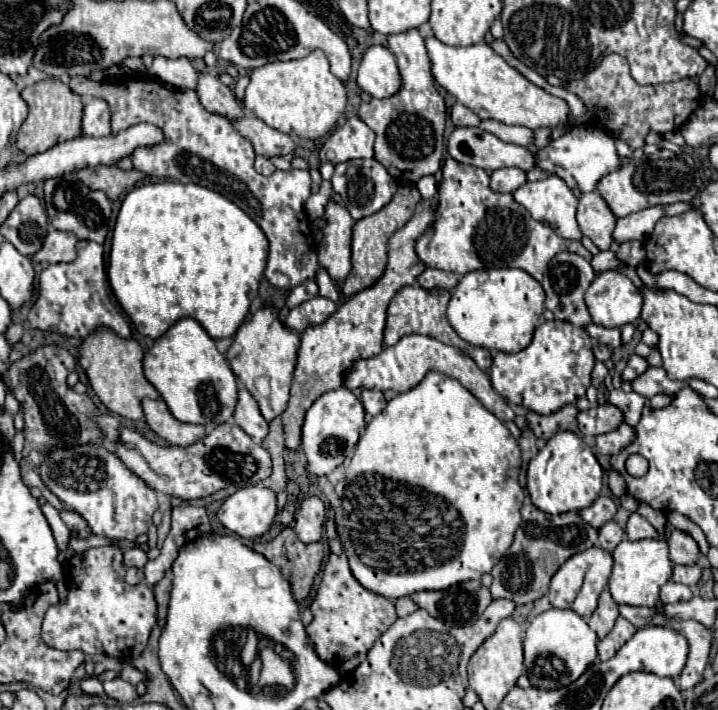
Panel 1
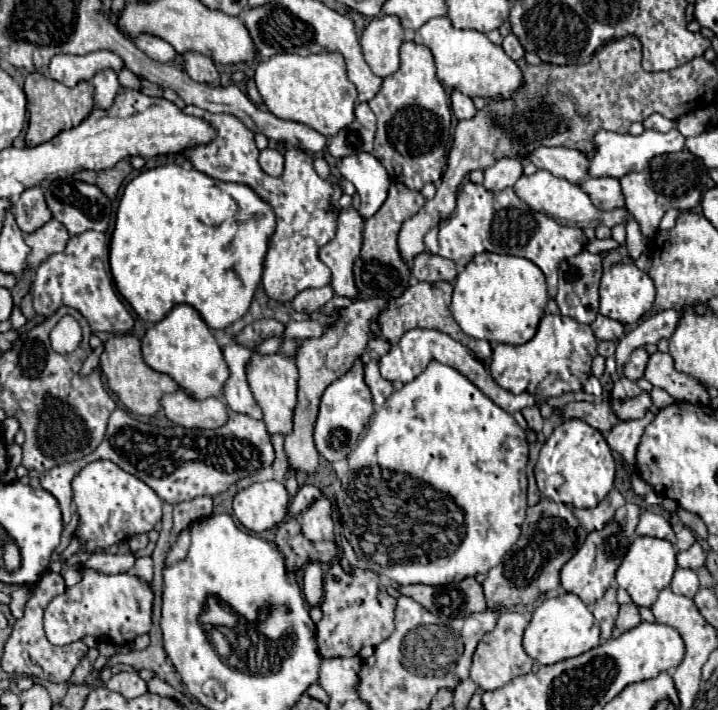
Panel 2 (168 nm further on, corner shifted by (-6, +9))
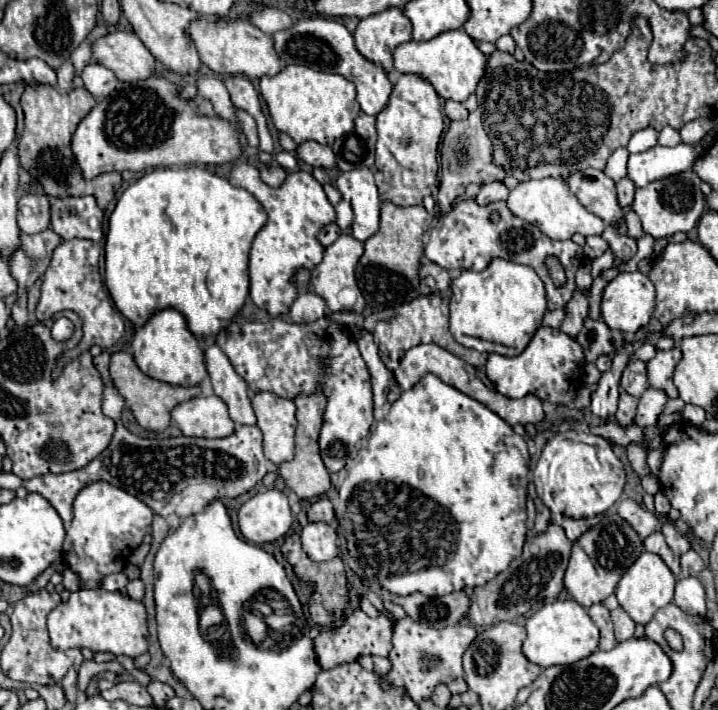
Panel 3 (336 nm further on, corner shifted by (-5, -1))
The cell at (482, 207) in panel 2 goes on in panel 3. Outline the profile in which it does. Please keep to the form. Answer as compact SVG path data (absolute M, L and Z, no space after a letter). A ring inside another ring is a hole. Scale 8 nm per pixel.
M463 199L459 201L451 213L447 213L445 217L441 217L437 221L437 225L431 231L431 237L425 245L425 257L437 265L441 265L447 271L483 271L491 259L501 257L513 263L521 263L521 265L529 265L535 269L535 273L543 279L545 289L547 289L547 301L549 301L549 311L553 309L563 309L565 303L571 299L571 293L575 289L575 271L579 269L581 261L583 261L583 249L567 239L567 241L553 241L549 239L545 233L541 233L535 225L519 219L517 215L513 215L507 207L505 201L499 203L491 203L491 205L477 205L475 199ZM491 213L499 213L499 221L491 221ZM547 257L557 257L561 267L565 269L565 285L555 287L547 263Z

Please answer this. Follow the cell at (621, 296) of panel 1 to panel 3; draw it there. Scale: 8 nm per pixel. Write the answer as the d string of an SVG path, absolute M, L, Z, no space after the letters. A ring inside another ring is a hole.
M639 271L635 273L619 273L613 281L603 291L603 301L601 301L601 317L603 321L617 331L623 333L637 333L641 327L645 327L653 315L655 307L655 287L649 281L649 277L641 275Z

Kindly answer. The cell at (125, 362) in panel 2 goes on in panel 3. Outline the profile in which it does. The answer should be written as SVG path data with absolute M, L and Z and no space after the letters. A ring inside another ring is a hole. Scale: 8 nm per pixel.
M117 351L111 355L111 381L113 385L117 387L119 395L125 399L125 405L131 409L135 421L147 429L147 431L165 431L171 423L171 417L169 417L169 411L191 399L191 397L197 397L201 393L199 387L175 387L175 385L169 385L169 383L163 383L163 381L155 381L151 377L147 377L135 363L133 355L131 353L125 353L125 351Z

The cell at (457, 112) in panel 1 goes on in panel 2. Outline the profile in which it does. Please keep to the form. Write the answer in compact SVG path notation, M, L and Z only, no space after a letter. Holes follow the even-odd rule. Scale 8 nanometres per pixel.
M454 91L450 95L450 103L452 103L452 113L456 115L456 119L470 119L476 113L472 99L460 91Z

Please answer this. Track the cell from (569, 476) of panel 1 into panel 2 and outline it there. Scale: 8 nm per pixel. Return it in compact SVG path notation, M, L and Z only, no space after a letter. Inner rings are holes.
M566 419L554 429L540 449L536 463L536 484L541 494L574 509L596 507L612 489L616 463L604 435L578 419Z

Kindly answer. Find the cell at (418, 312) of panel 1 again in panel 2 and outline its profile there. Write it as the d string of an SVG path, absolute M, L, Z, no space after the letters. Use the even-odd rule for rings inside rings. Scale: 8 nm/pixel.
M436 281L436 283L416 283L412 287L408 287L402 297L398 299L390 299L386 311L382 311L378 315L378 327L380 327L380 337L384 337L390 345L396 345L400 341L400 337L410 331L410 329L436 329L442 331L446 335L450 335L454 341L466 345L468 349L472 349L476 353L478 359L488 359L492 355L492 347L488 341L480 341L474 337L468 337L462 333L462 329L458 327L458 323L454 321L454 317L450 315L450 299L452 299L452 285L448 281Z

